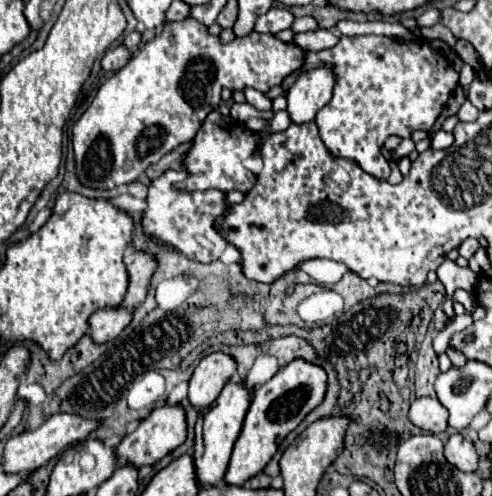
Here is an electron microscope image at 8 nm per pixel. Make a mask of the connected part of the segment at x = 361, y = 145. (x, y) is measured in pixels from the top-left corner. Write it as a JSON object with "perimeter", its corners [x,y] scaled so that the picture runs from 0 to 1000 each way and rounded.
{"perimeter":[[[760,69],[695,73],[683,97],[659,101],[659,105],[630,105],[630,113],[622,113],[622,137],[614,141],[654,133],[659,125],[671,125],[683,133],[683,177],[671,210],[663,210],[650,222],[650,242],[642,242],[650,258],[650,274],[663,298],[675,306],[675,315],[711,319],[728,327],[736,343],[752,347],[756,355],[768,355],[772,363],[793,355],[793,335],[772,306],[780,282],[797,270],[813,278],[833,278],[841,262],[874,262],[890,230],[907,214],[911,198],[931,173],[931,145],[919,137],[911,117],[898,105],[882,101],[862,77],[797,81],[797,77]]]}

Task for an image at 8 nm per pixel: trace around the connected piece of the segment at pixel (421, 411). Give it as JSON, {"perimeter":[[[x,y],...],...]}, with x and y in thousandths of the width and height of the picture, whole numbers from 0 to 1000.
{"perimeter":[[[870,798],[846,802],[833,815],[829,843],[841,859],[870,867],[878,875],[894,875],[911,863],[911,831],[890,802],[870,802]]]}

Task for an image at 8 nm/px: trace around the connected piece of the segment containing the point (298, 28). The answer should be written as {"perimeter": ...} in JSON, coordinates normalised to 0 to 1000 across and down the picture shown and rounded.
{"perimeter":[[[614,32],[614,36],[606,36],[602,44],[598,44],[598,65],[626,65],[626,60],[646,60],[650,52],[646,52],[646,44],[642,44],[642,36],[634,36],[634,32]]]}

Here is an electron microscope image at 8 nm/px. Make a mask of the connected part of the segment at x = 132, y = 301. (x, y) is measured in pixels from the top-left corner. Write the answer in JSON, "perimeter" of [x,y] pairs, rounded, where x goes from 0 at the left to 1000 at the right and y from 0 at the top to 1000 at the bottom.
{"perimeter":[[[268,500],[256,504],[252,532],[264,552],[264,573],[260,573],[260,589],[248,613],[256,613],[256,621],[280,621],[301,593],[309,552],[321,532],[317,532],[313,512],[293,508],[293,504],[268,504]]]}

